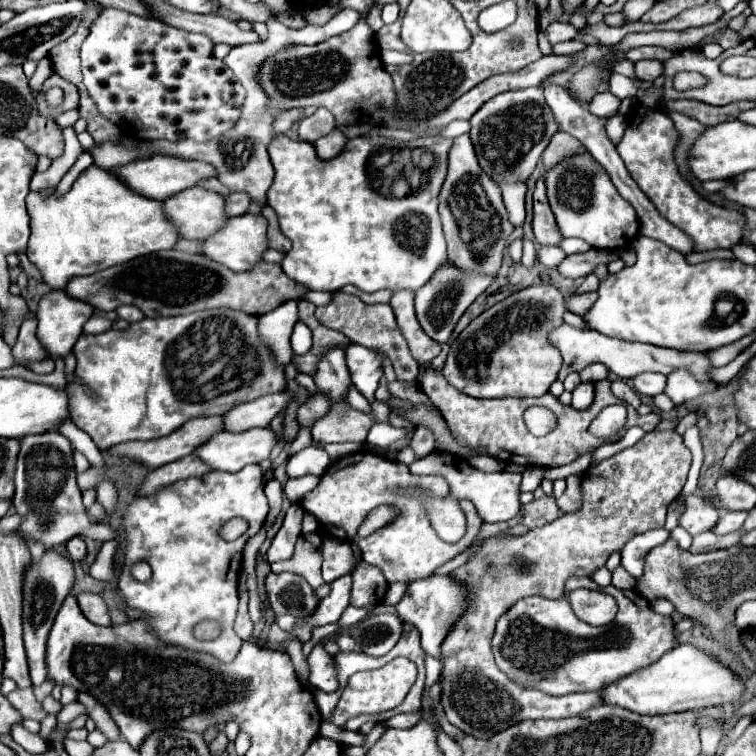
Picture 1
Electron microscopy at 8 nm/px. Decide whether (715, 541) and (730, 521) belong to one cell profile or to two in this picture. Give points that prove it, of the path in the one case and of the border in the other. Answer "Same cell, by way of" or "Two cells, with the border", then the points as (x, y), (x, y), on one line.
Two cells, with the border (713, 531), (720, 535), (727, 535), (731, 532), (742, 529)

